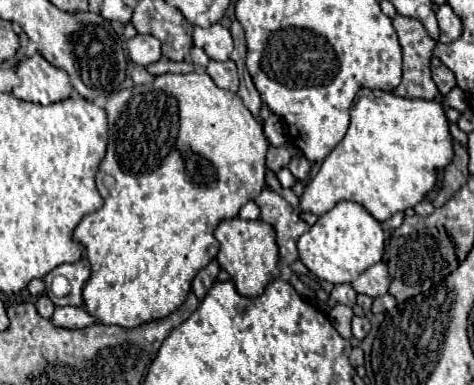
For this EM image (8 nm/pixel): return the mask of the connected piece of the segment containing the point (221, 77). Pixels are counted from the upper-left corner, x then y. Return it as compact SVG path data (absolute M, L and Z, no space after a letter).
M227 59L223 63L209 61L207 73L217 83L217 87L237 93L237 89L239 89L239 77L237 77L237 67L235 67L235 63L231 59Z

